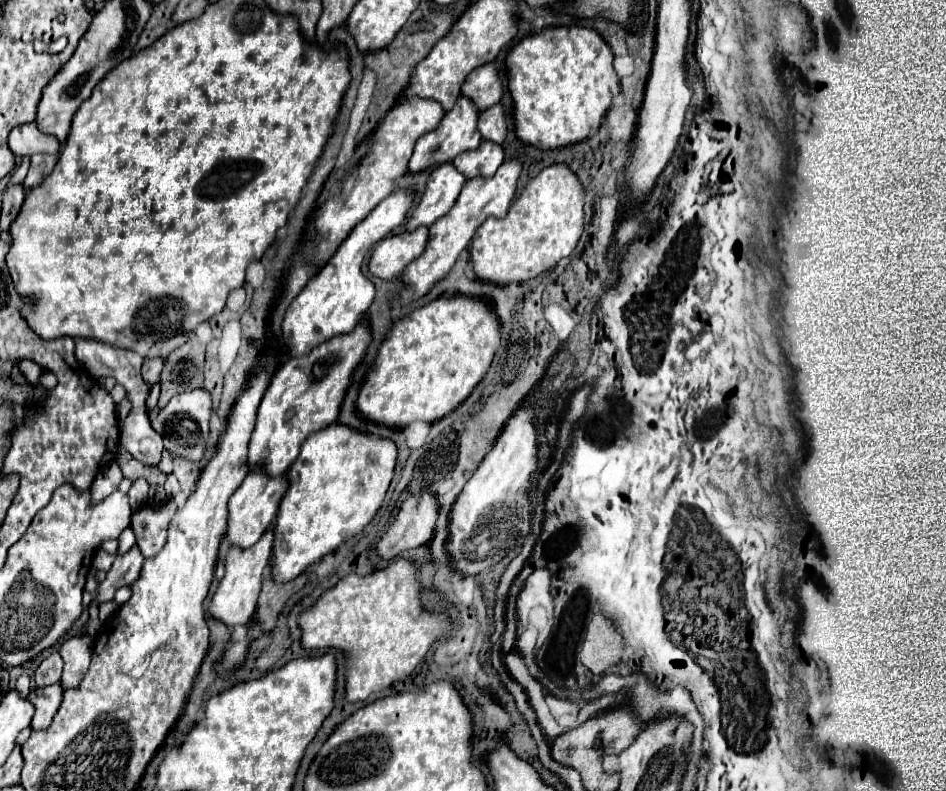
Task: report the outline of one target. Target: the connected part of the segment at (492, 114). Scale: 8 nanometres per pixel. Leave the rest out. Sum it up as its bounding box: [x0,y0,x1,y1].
[477,104,507,144]

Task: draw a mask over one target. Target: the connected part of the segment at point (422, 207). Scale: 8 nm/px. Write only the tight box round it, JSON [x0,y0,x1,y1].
[405,164,465,232]

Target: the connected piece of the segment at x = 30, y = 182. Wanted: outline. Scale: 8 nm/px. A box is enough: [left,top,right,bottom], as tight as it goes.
[23,154,59,190]

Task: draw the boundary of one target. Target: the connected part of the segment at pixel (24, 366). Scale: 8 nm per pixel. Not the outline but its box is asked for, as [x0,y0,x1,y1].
[17,360,41,386]

